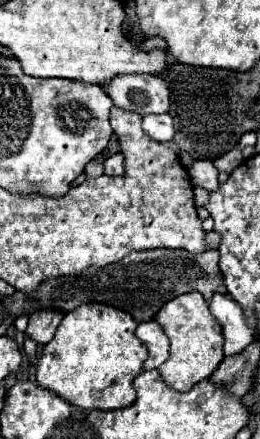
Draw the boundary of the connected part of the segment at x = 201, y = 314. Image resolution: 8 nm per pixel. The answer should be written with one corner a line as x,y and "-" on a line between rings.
188,291
170,299
154,317
170,339
170,359
160,367
160,373
174,391
190,391
202,379
208,379
224,359
222,327
208,311
204,297
198,291

